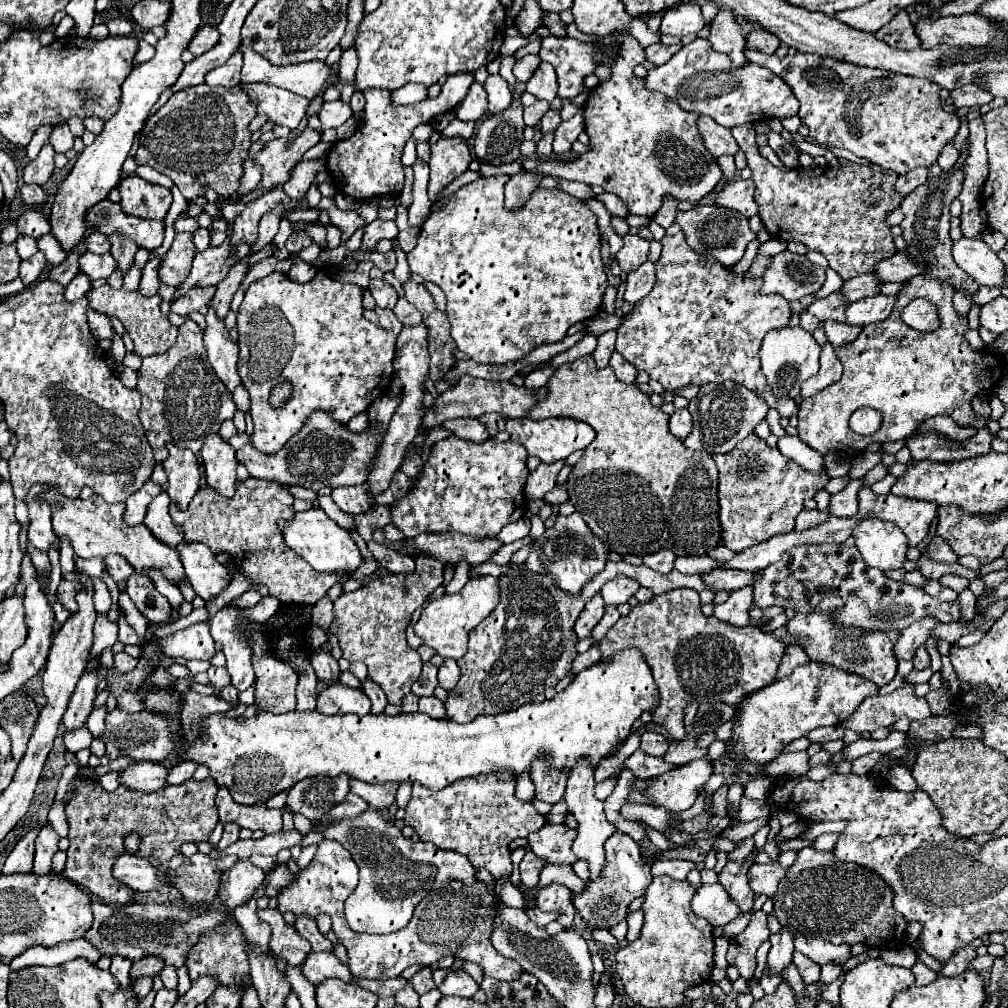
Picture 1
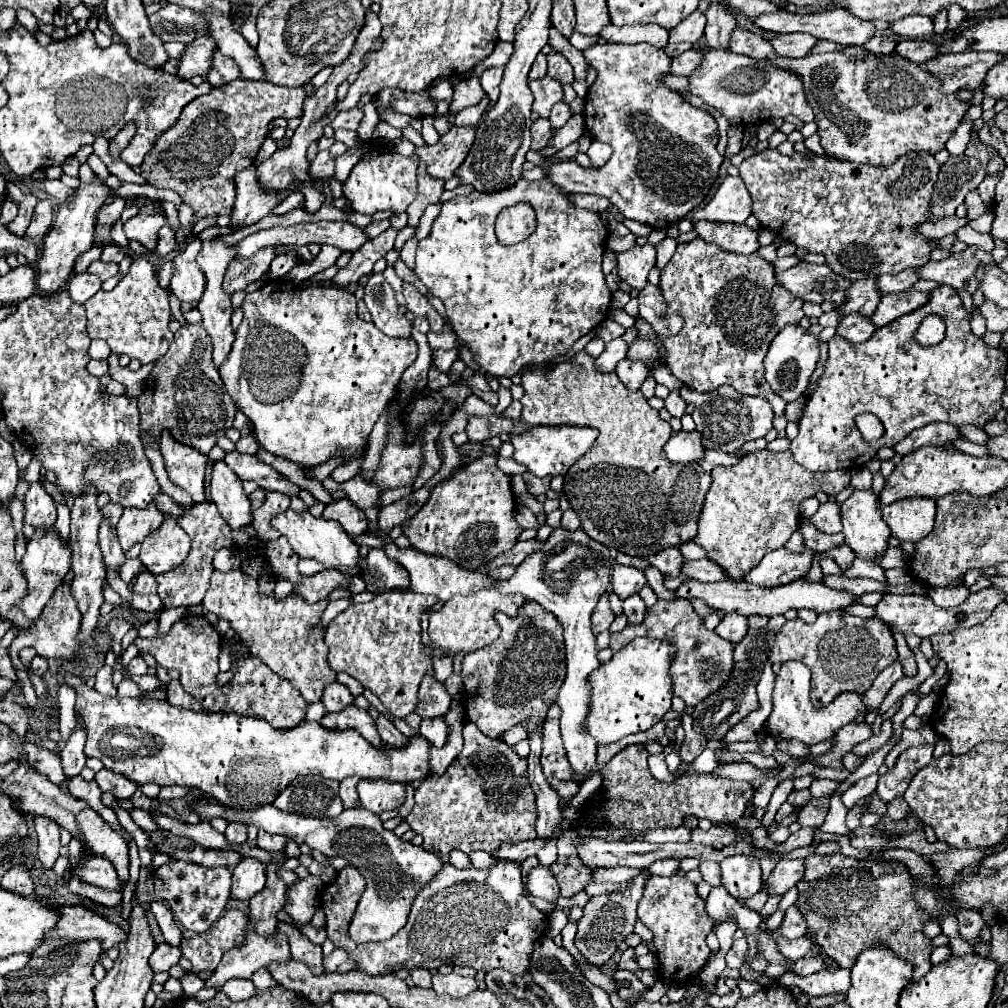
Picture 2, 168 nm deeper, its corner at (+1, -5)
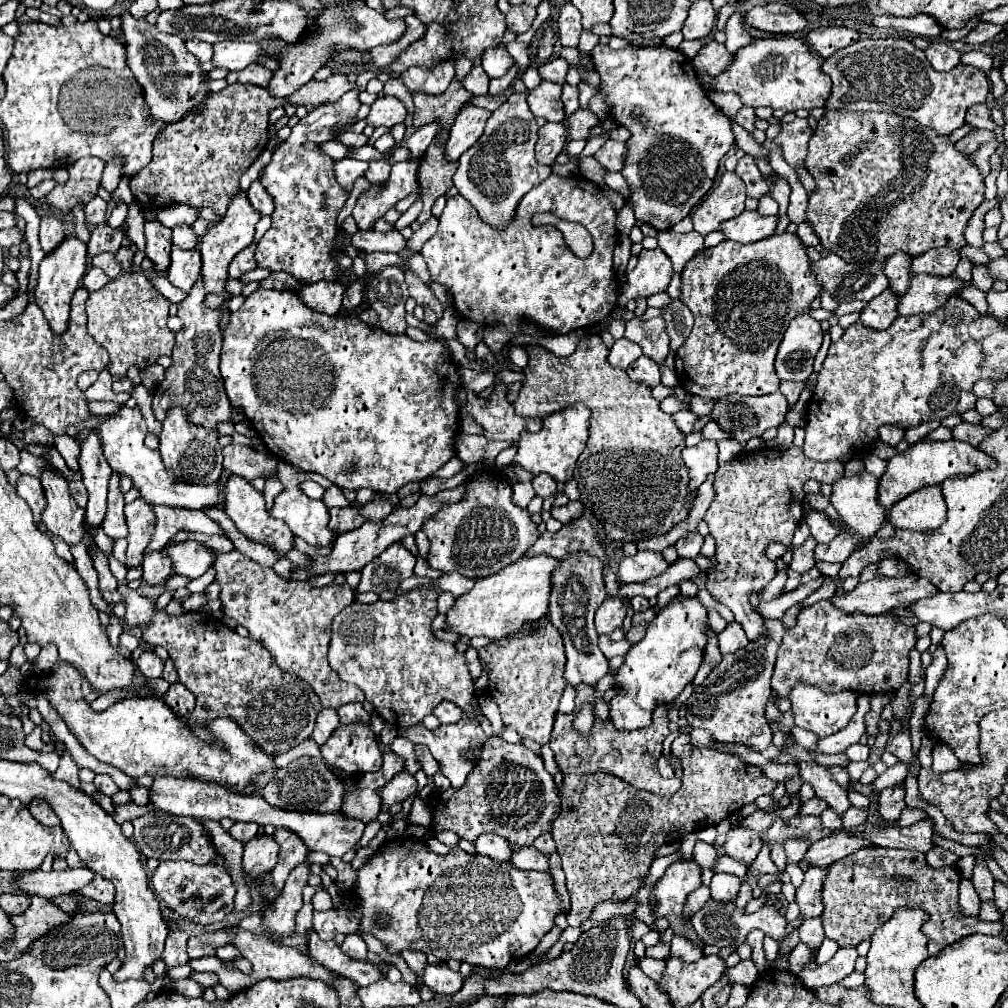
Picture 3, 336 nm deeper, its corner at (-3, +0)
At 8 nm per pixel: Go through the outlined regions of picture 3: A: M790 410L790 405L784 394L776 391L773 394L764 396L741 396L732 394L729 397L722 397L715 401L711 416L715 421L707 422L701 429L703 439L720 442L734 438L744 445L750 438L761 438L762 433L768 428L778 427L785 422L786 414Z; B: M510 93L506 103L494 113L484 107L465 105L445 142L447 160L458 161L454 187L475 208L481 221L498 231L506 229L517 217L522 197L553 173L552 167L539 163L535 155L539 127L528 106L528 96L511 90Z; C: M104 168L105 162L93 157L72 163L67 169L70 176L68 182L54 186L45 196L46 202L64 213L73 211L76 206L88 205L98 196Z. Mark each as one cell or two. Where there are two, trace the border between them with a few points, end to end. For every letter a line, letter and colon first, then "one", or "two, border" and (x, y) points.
A: two, border (716, 420), (724, 429), (733, 437)
B: two, border (491, 113), (484, 124), (481, 135), (457, 160)
C: one

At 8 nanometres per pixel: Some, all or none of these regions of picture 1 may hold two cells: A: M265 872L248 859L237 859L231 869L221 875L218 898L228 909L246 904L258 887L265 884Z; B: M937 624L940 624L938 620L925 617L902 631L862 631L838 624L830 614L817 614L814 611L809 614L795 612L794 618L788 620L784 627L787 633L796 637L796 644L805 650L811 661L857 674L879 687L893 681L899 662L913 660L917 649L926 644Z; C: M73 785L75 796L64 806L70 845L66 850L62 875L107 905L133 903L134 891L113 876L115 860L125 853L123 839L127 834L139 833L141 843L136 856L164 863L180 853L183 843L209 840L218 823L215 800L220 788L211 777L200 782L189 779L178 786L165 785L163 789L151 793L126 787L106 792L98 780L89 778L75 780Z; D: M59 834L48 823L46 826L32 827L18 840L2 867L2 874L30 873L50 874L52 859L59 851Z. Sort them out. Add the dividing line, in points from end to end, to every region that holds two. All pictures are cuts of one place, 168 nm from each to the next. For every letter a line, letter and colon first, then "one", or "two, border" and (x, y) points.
A: one
B: two, border (900, 631), (898, 638), (892, 645), (893, 655), (897, 663)
C: one
D: two, border (41, 827), (34, 839), (32, 870)

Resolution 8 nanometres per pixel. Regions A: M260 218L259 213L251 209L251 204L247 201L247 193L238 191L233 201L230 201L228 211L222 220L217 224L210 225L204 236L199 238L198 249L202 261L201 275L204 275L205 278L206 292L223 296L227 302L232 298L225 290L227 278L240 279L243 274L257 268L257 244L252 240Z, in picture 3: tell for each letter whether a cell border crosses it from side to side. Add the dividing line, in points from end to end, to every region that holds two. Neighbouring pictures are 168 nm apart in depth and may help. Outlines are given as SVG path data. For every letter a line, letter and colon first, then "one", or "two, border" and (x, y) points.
A: two, border (252, 243), (242, 249), (232, 259), (227, 268), (229, 276)

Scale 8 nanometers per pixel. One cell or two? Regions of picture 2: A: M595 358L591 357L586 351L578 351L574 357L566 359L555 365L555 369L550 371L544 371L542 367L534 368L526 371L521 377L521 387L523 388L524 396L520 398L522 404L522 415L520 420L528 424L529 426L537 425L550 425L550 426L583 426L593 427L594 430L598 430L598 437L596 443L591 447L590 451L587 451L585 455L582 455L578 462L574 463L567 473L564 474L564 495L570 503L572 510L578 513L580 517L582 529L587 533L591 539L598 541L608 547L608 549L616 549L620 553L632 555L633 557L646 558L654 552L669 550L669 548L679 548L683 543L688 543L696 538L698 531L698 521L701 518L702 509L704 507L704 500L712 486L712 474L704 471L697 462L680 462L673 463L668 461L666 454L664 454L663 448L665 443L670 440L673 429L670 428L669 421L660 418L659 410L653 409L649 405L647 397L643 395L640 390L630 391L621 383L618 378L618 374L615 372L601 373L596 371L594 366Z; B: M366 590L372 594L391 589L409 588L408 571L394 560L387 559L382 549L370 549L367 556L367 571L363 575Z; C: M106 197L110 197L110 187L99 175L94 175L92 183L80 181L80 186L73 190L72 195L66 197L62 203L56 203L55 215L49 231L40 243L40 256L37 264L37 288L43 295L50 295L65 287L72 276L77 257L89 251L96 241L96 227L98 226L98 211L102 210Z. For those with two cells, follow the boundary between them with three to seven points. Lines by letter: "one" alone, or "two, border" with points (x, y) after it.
A: one
B: one
C: one

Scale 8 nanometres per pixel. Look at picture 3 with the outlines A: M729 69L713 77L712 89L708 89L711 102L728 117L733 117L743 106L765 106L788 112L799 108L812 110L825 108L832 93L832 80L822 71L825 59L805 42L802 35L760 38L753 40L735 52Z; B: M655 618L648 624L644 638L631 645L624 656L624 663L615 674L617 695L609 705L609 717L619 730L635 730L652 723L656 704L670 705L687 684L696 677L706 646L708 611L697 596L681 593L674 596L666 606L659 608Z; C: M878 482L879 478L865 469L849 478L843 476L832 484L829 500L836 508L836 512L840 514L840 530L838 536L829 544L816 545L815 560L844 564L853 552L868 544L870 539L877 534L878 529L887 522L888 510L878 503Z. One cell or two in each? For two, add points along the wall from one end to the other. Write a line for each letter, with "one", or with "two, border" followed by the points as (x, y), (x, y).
A: two, border (711, 89), (721, 92), (735, 92), (739, 95), (743, 105)
B: one
C: two, border (841, 523), (844, 522), (855, 533), (869, 539)

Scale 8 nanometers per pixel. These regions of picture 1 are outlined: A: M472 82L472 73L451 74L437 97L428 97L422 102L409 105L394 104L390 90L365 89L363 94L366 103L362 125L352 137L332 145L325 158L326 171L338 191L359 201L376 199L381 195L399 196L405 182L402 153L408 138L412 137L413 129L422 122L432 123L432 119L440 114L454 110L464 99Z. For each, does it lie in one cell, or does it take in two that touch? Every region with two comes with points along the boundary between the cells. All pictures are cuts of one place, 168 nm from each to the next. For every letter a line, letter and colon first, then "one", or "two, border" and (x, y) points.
A: one

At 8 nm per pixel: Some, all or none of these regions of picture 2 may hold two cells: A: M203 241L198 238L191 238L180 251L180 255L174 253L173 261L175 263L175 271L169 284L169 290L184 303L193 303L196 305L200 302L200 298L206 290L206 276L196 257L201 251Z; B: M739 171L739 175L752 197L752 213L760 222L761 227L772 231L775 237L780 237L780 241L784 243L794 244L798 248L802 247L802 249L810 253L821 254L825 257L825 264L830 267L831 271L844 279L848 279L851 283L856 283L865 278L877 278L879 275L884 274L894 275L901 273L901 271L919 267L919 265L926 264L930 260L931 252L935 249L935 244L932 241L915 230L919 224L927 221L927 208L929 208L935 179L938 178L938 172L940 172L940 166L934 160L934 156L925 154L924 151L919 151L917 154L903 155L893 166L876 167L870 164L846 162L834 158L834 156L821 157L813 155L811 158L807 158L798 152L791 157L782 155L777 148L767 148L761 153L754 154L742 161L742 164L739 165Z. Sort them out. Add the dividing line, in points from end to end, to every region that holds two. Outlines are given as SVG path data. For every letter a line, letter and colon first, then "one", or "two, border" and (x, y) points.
A: one
B: one

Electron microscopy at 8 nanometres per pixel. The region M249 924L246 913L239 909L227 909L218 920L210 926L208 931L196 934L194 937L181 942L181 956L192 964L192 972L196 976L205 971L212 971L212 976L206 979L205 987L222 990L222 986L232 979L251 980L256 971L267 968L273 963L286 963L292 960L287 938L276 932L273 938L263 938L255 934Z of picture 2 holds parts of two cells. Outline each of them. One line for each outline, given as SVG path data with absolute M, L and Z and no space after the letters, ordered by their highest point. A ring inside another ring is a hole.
M227 909L208 931L181 942L181 956L192 964L196 976L205 971L214 972L224 953L245 943L249 919L239 909Z
M248 925L245 943L224 953L220 960L212 976L206 979L205 987L208 989L222 990L222 986L232 979L251 980L256 971L273 963L291 961L292 956L287 938L282 933L276 932L273 938L263 938Z

